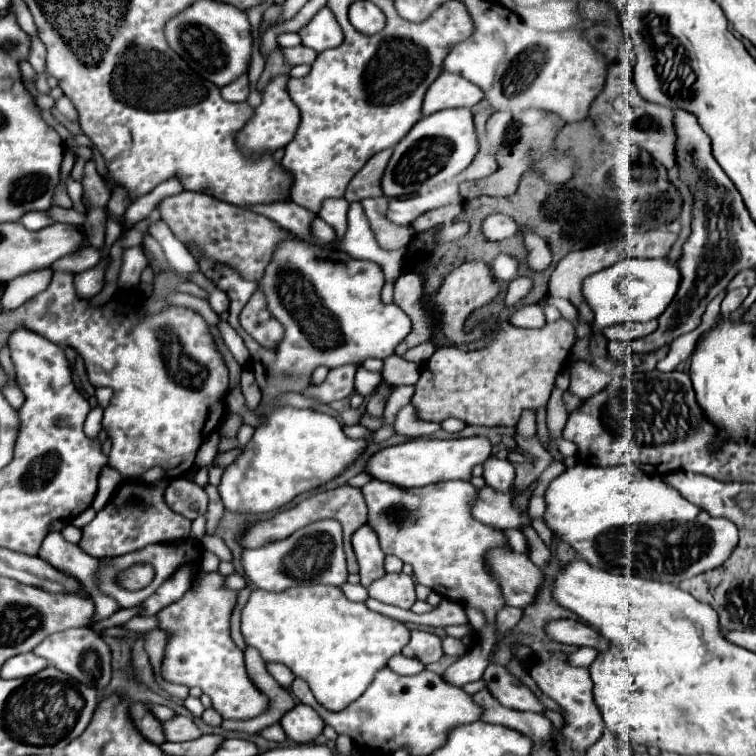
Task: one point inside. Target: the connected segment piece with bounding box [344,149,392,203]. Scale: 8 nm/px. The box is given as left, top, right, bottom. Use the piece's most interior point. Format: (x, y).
(368, 183)

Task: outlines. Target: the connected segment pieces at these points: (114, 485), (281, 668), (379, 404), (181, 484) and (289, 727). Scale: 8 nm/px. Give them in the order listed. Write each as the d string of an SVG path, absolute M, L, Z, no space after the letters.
M110 466L101 469L98 481L98 491L92 503L96 512L102 509L115 495L123 482L122 476Z
M266 663L266 669L268 669L268 673L284 687L284 689L288 689L290 687L290 683L294 681L294 675L286 669L286 665L282 665L282 663Z
M382 381L378 387L377 392L371 397L366 405L366 412L374 417L382 417L385 402L384 398L387 394L388 384Z
M170 479L164 491L164 499L174 513L184 515L186 519L204 515L208 507L206 491L188 479Z
M298 703L288 713L284 713L280 719L280 725L286 737L290 737L296 743L310 743L324 729L324 721L320 719L320 715L302 703Z

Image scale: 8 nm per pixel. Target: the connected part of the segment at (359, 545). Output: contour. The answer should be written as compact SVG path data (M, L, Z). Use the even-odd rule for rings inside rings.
M362 525L352 535L352 547L360 563L360 585L370 585L386 573L384 553L378 545L378 535L368 525Z

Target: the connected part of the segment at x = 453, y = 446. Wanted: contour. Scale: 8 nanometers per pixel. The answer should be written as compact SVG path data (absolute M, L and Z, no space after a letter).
M470 437L470 439L410 439L400 445L384 447L378 453L374 453L366 463L366 473L372 479L386 481L398 487L424 487L438 481L450 481L450 479L470 479L472 467L478 463L484 463L490 457L490 441L486 437Z

